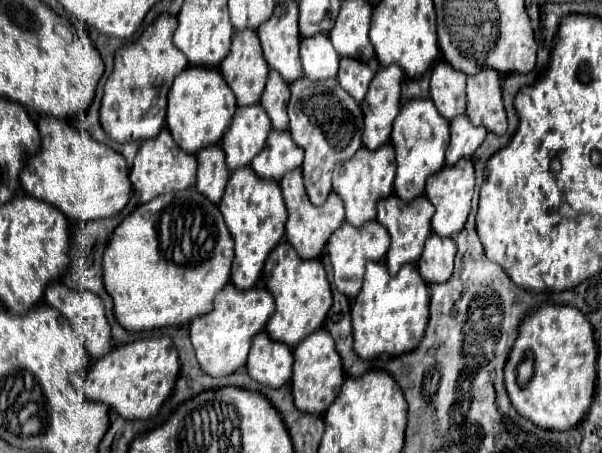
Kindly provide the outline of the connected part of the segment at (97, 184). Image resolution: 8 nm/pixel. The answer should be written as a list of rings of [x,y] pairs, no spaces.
[[[42,117],[38,131],[42,149],[38,155],[28,157],[20,173],[21,185],[28,195],[58,207],[68,220],[78,224],[114,217],[126,207],[132,183],[128,179],[128,165],[120,153],[56,117]]]

